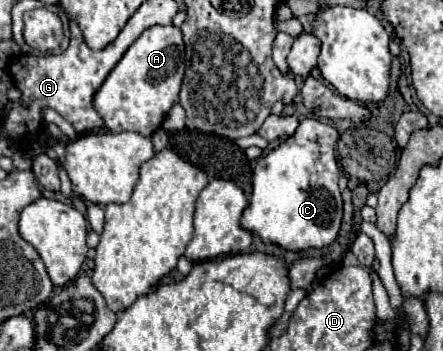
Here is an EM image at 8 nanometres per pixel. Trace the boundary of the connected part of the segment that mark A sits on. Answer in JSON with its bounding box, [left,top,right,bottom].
[93,26,185,136]

